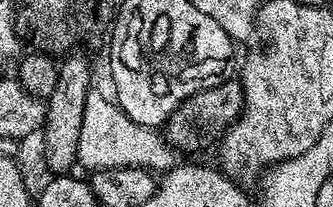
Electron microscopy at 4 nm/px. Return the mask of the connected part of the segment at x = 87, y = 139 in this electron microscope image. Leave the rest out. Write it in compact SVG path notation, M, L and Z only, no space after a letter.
M89 94L82 117L82 137L78 137L78 163L82 168L143 167L164 173L173 166L173 148L153 128L139 127L111 98Z

